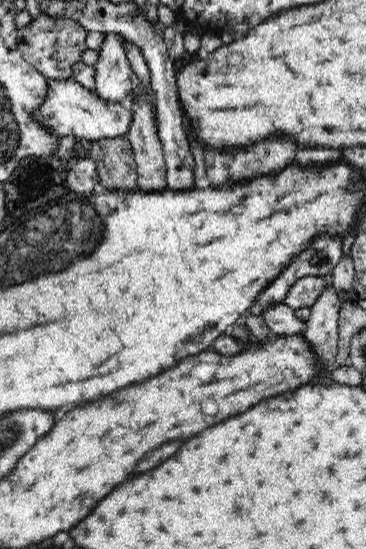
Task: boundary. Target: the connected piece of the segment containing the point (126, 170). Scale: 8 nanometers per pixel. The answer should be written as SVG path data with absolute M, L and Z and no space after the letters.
M126 136L90 141L88 154L95 161L98 182L110 190L135 190L138 172L132 144Z

